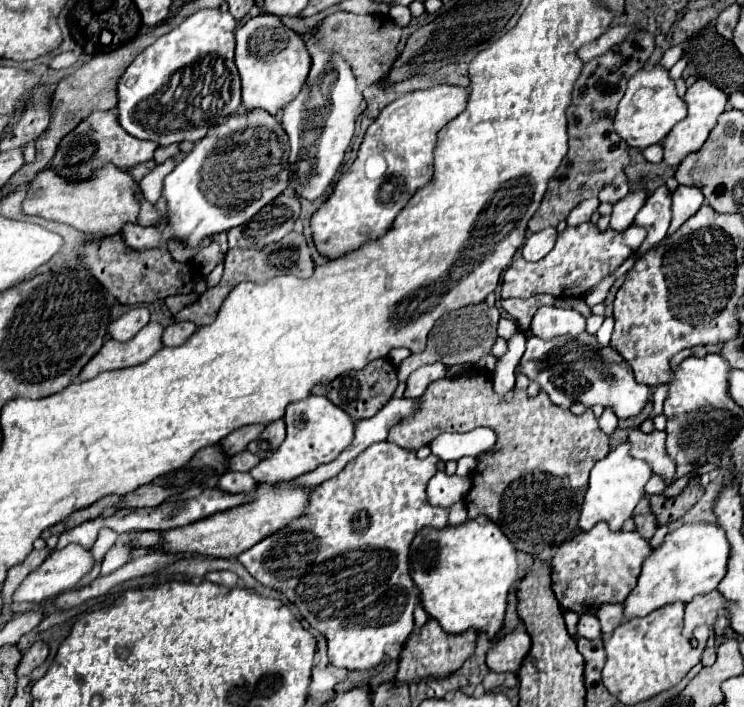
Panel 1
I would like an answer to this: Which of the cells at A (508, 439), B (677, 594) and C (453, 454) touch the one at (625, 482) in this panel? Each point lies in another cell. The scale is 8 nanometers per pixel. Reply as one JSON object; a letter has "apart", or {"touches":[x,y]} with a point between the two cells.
{"A":{"touches":[587,487]},"B":"apart","C":"apart"}

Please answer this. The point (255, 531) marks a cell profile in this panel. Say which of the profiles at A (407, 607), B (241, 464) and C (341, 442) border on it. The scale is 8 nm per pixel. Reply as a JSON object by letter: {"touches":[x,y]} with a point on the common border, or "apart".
{"A":{"touches":[279,529]},"B":"apart","C":{"touches":[266,484]}}

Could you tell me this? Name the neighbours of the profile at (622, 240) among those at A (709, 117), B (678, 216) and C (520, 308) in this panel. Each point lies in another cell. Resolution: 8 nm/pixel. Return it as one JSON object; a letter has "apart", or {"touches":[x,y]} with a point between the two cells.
{"A":"apart","B":"apart","C":{"touches":[519,297]}}

